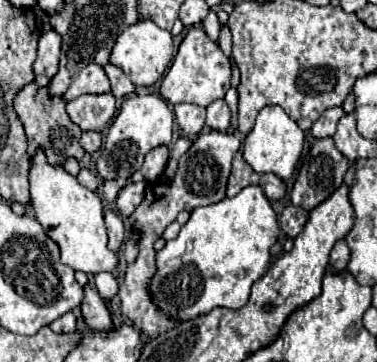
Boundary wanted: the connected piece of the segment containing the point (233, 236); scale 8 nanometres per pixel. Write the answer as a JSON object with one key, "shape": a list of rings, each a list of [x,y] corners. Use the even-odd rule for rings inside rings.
{"shape":[[[251,184],[237,196],[195,208],[175,240],[157,252],[157,276],[151,280],[153,302],[169,316],[185,322],[217,306],[241,308],[251,286],[269,270],[269,248],[277,242],[279,224],[261,186]]]}

